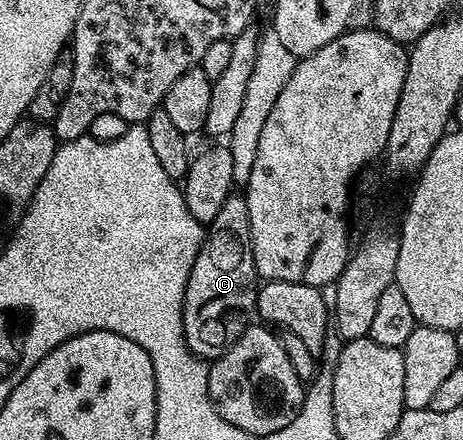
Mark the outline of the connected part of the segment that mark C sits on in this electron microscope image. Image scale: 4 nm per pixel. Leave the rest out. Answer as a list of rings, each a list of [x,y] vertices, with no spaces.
[[[233,194],[226,198],[222,211],[216,215],[214,222],[207,225],[204,244],[200,247],[198,258],[190,270],[184,295],[184,337],[188,349],[205,362],[217,360],[250,327],[256,310],[256,293],[258,277],[254,266],[252,239],[250,238],[250,214],[248,198],[244,194]]]

